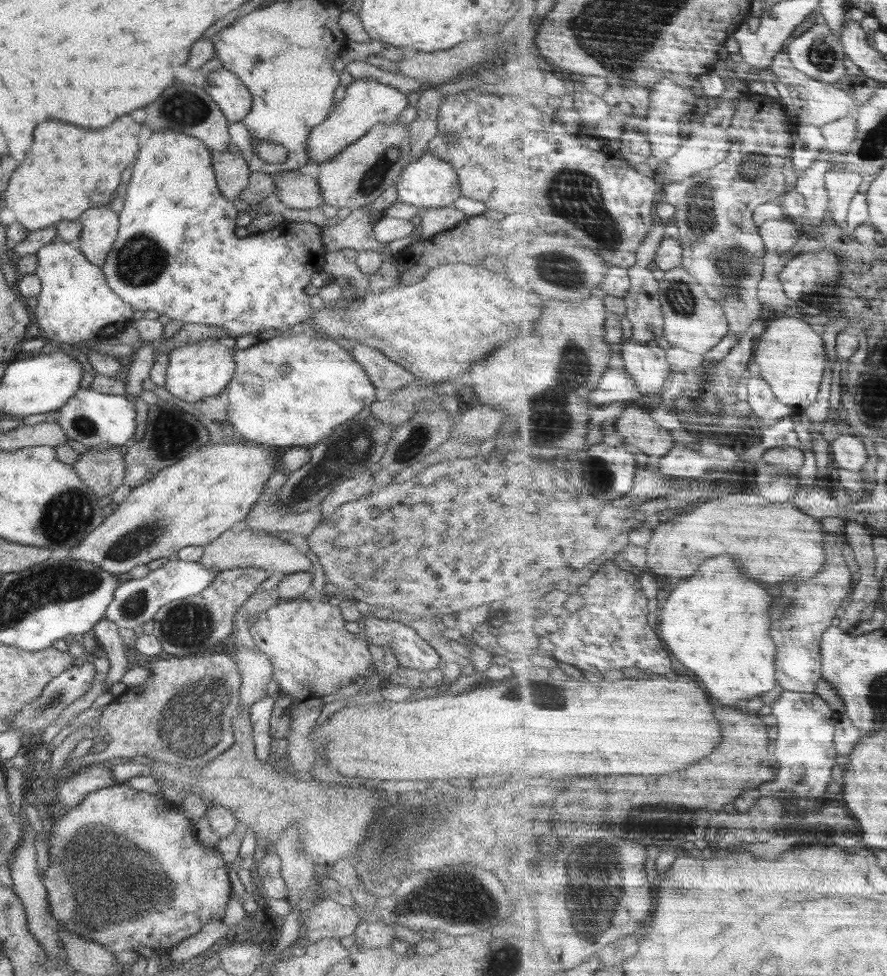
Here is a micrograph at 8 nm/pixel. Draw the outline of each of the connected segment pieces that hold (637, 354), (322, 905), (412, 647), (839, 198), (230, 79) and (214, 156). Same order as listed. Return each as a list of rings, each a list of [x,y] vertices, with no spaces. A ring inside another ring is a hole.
[[[629,338],[624,342],[621,351],[626,362],[626,369],[638,386],[646,392],[664,390],[668,384],[668,376],[672,374],[672,364],[668,360],[668,352],[658,346],[658,342],[638,342]]]
[[[317,900],[315,908],[306,912],[308,923],[300,925],[304,938],[314,942],[323,938],[340,939],[355,933],[360,922],[352,907],[340,903]]]
[[[371,612],[363,616],[362,620],[368,640],[374,646],[390,648],[400,667],[424,672],[443,665],[445,658],[441,653],[404,623],[377,618]]]
[[[835,166],[826,175],[826,186],[830,192],[829,212],[838,227],[848,226],[849,211],[854,197],[858,195],[865,174],[858,171],[842,170]]]
[[[221,67],[210,72],[204,79],[208,82],[203,89],[220,107],[229,123],[242,120],[252,109],[252,94],[236,74]]]
[[[211,152],[212,168],[220,192],[233,201],[249,183],[251,170],[239,152]]]

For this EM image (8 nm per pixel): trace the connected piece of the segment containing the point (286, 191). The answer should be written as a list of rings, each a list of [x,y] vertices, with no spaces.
[[[300,170],[282,172],[275,188],[278,188],[278,199],[288,208],[306,210],[324,204],[318,179],[304,175]]]

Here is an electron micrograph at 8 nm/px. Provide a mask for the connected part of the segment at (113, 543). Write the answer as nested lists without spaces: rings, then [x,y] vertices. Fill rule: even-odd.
[[[223,443],[223,444],[212,444],[209,446],[200,447],[194,449],[193,452],[188,453],[184,458],[180,459],[177,463],[162,468],[155,475],[153,475],[147,481],[144,481],[141,486],[131,490],[130,495],[119,504],[118,508],[114,509],[112,514],[104,519],[104,522],[96,530],[92,530],[78,546],[70,548],[69,558],[76,560],[83,560],[86,562],[94,563],[99,566],[102,570],[114,575],[119,575],[129,570],[132,570],[136,566],[147,565],[152,560],[157,558],[173,558],[181,548],[185,546],[204,546],[210,544],[215,538],[218,538],[226,530],[230,530],[237,522],[242,522],[248,518],[248,514],[252,512],[252,506],[258,502],[258,498],[262,497],[264,490],[267,488],[266,482],[270,480],[270,476],[277,472],[274,467],[276,464],[276,458],[271,452],[270,446],[258,445],[256,443]]]

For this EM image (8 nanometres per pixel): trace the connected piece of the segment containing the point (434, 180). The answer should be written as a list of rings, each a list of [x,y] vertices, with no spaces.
[[[430,151],[422,153],[416,161],[407,164],[396,183],[398,200],[420,208],[451,207],[456,199],[461,196],[460,184],[454,167],[442,159],[432,155]]]

